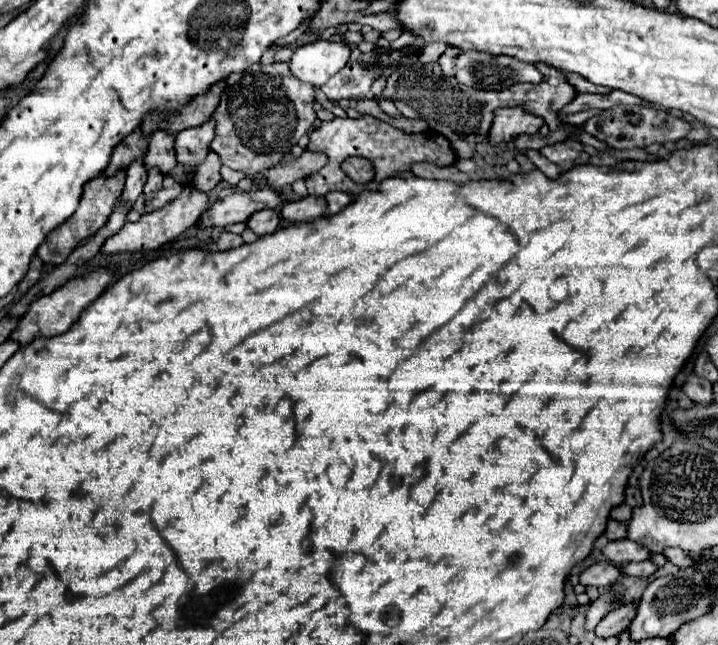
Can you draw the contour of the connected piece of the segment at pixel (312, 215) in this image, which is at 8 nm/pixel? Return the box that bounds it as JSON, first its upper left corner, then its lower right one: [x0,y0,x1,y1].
[281,197,327,221]

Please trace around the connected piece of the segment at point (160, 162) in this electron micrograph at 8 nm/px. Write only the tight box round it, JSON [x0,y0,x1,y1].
[143,131,177,175]

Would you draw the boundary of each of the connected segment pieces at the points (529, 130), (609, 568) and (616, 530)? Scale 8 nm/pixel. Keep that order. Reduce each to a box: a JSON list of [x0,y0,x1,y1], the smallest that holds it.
[[489,107,543,145],[579,563,621,587],[605,519,627,541]]

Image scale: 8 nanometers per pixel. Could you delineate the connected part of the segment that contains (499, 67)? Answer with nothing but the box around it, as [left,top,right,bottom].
[439,49,543,91]

